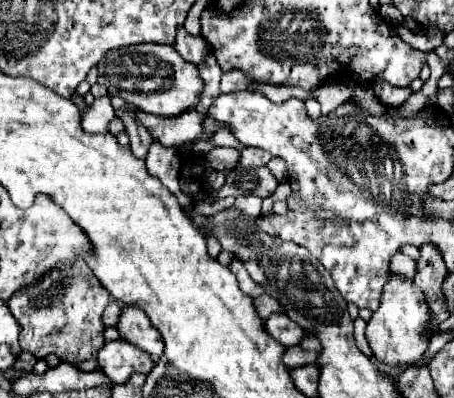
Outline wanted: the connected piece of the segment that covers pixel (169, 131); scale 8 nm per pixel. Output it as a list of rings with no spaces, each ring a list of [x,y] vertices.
[[[188,111],[188,115],[180,115],[180,119],[158,119],[148,113],[138,113],[138,119],[164,147],[180,147],[186,141],[210,139],[210,135],[200,127],[204,111]]]

